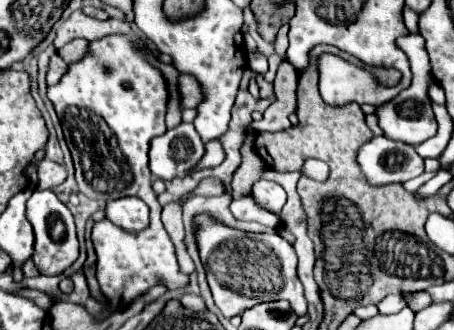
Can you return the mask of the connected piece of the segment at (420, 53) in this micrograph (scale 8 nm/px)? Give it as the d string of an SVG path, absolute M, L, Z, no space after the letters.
M406 34L406 36L400 36L398 40L398 46L406 52L410 64L412 64L412 84L402 90L394 100L382 104L378 108L378 122L380 122L380 128L384 130L384 134L392 140L400 140L400 142L412 142L412 144L420 144L420 142L426 142L428 138L432 138L436 132L438 132L438 124L436 124L436 118L434 118L434 112L432 112L432 106L430 106L430 100L428 100L428 86L430 86L430 80L432 80L432 74L430 74L430 60L428 60L428 52L424 48L424 38L420 34Z

